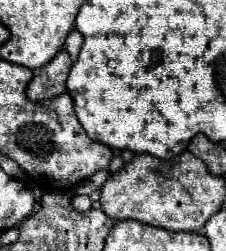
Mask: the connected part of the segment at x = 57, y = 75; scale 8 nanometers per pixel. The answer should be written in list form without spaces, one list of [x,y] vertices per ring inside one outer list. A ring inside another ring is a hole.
[[[73,29],[65,41],[63,51],[57,57],[53,57],[45,67],[35,71],[35,77],[27,87],[27,97],[31,101],[39,103],[67,91],[65,81],[67,81],[71,65],[77,61],[81,43],[83,43],[83,35]]]

